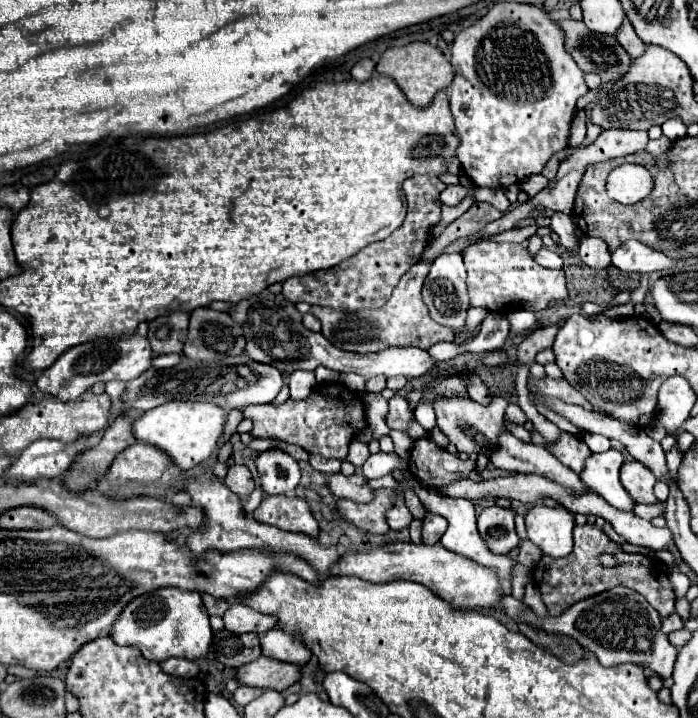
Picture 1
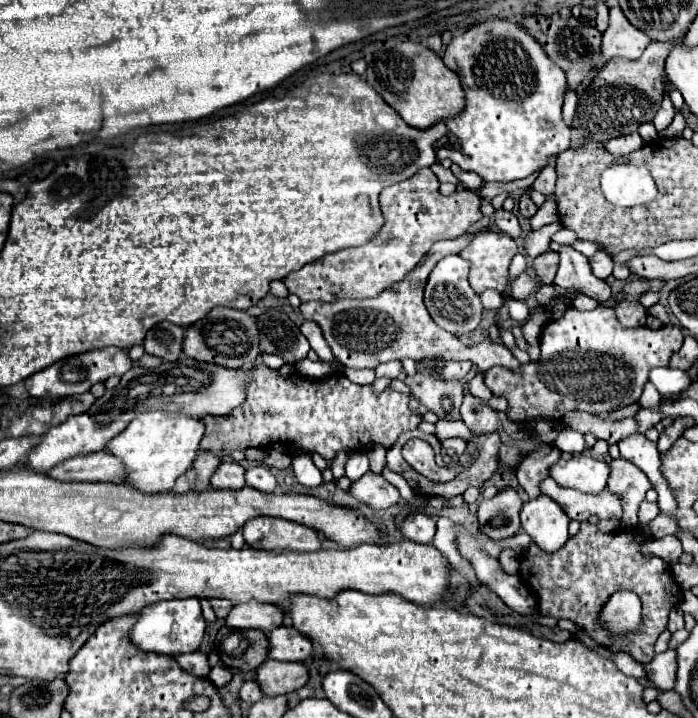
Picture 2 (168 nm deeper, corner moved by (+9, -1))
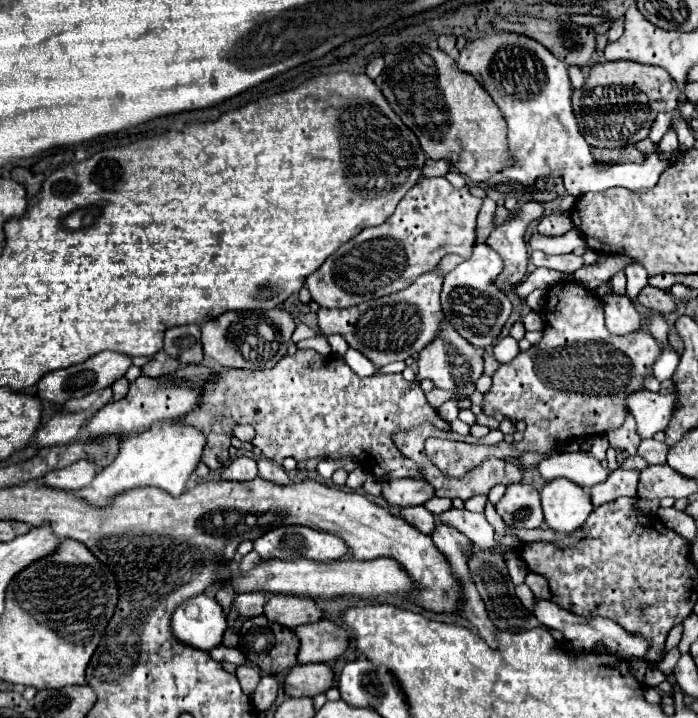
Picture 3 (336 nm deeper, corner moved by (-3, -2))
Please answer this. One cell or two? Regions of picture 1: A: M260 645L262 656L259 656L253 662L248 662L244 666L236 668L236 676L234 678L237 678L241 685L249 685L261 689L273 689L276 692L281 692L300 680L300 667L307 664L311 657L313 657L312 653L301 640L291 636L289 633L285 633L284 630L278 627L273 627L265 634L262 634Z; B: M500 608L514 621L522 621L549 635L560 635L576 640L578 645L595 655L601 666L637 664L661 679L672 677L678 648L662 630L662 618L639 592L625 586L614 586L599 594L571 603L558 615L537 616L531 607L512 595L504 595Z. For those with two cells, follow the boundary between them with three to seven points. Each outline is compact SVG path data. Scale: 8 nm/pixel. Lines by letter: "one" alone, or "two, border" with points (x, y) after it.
A: two, border (262, 655), (267, 655), (278, 661), (295, 663), (299, 667)
B: one

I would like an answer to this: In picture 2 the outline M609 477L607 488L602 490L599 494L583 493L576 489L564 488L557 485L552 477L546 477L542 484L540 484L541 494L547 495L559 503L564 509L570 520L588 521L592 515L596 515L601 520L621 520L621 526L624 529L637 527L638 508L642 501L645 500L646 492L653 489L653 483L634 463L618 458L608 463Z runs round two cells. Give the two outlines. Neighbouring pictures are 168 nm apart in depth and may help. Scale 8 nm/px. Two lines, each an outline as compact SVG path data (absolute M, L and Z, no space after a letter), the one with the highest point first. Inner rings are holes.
M618 458L608 463L609 477L607 488L621 500L623 515L621 526L624 529L637 527L638 508L645 500L646 492L653 489L653 483L634 463Z
M546 477L540 484L541 494L559 503L570 520L588 521L592 515L601 520L622 520L623 508L618 495L605 488L599 494L583 493L576 489L557 485L552 477Z

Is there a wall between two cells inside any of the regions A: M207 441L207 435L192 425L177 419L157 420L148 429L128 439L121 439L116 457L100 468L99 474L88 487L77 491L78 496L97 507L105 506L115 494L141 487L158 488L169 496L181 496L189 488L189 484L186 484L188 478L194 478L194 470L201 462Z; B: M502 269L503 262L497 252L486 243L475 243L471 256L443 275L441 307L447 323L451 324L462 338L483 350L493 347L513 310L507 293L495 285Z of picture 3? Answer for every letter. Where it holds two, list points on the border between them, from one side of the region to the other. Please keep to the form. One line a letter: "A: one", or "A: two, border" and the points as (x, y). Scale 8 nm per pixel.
A: one
B: one

